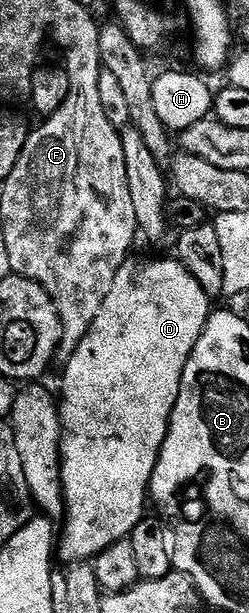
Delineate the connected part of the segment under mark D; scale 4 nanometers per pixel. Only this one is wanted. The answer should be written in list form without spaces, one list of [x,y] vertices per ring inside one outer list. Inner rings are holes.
[[[130,258],[121,266],[119,273],[115,273],[115,281],[111,281],[111,289],[107,293],[107,297],[103,301],[103,305],[99,309],[91,329],[87,329],[87,337],[83,337],[83,341],[79,341],[79,349],[75,349],[73,356],[64,364],[65,376],[61,379],[61,395],[59,391],[59,410],[61,412],[61,488],[65,491],[66,514],[63,520],[65,536],[62,539],[60,536],[59,539],[59,559],[61,555],[63,564],[70,565],[96,559],[99,553],[103,553],[103,549],[115,545],[115,541],[132,535],[135,525],[141,523],[143,516],[146,514],[145,503],[147,507],[149,482],[153,476],[153,470],[157,464],[163,441],[167,437],[169,418],[173,412],[173,406],[179,397],[179,385],[183,377],[183,369],[191,357],[194,345],[197,344],[199,337],[203,333],[205,323],[209,320],[211,314],[209,303],[211,303],[210,296],[205,294],[205,291],[199,285],[199,281],[195,281],[195,277],[191,277],[191,273],[187,273],[185,266],[177,262],[176,258]]]

